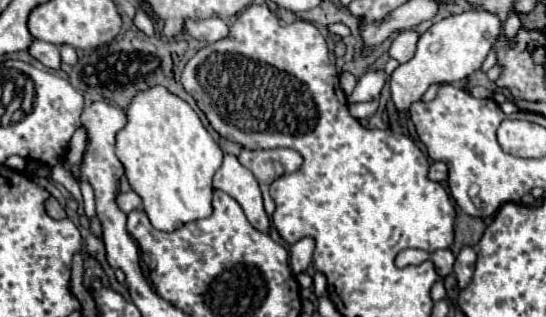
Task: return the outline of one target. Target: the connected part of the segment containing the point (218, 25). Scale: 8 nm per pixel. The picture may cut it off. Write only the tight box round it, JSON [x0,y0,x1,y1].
[183,18,229,44]

